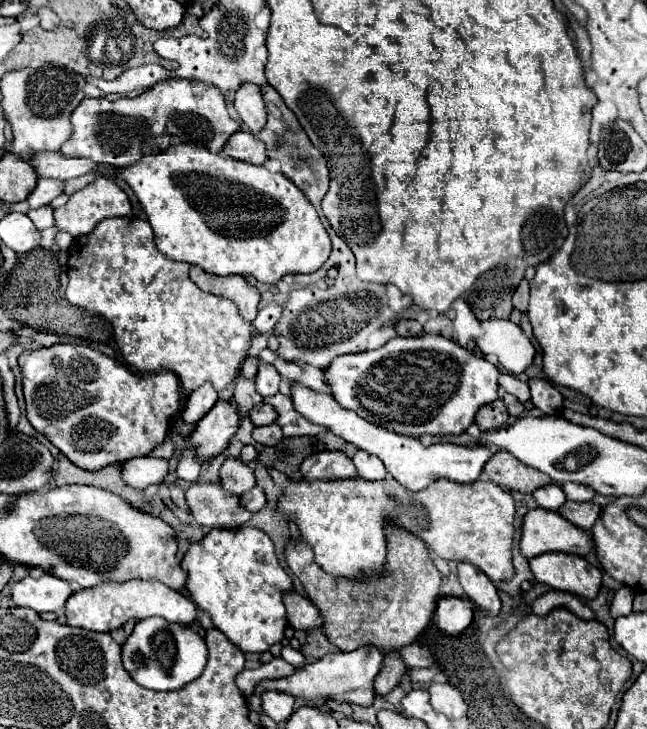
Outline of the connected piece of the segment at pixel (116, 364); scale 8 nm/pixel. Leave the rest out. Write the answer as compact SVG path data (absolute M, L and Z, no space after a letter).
M58 343L36 351L24 351L18 363L22 369L28 421L38 433L46 435L48 441L56 445L72 463L88 471L148 455L164 441L168 433L168 419L178 411L180 389L174 373L132 373L120 361L110 359L90 347Z

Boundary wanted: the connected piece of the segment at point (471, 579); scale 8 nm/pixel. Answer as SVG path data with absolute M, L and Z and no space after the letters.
M458 563L458 579L466 597L486 615L500 615L500 595L494 583L488 583L488 577L468 563Z

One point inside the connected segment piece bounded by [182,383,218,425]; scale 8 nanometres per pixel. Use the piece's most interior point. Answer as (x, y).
(200, 402)

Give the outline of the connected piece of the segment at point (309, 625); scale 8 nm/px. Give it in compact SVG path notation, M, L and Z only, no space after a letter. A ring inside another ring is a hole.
M286 591L284 593L284 605L288 611L288 621L296 629L310 631L314 627L322 625L322 617L316 609L316 605L310 599L304 599L296 591Z

